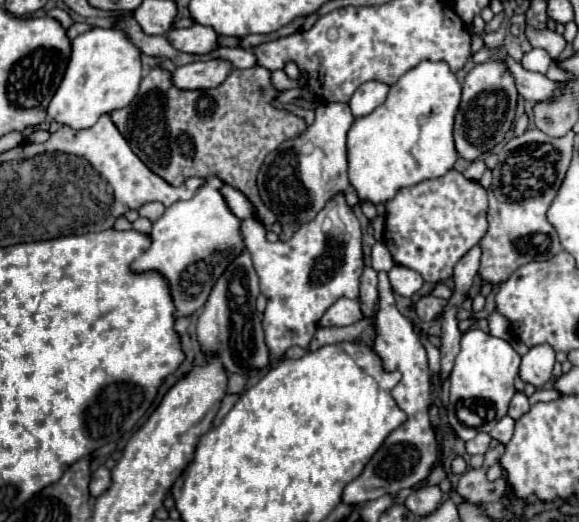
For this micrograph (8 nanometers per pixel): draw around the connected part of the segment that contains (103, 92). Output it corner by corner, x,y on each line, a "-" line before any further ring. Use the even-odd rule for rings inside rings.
91,28
73,40
73,52
63,82
55,92
47,116
75,130
91,128
99,116
131,104
141,82
141,52
123,30

